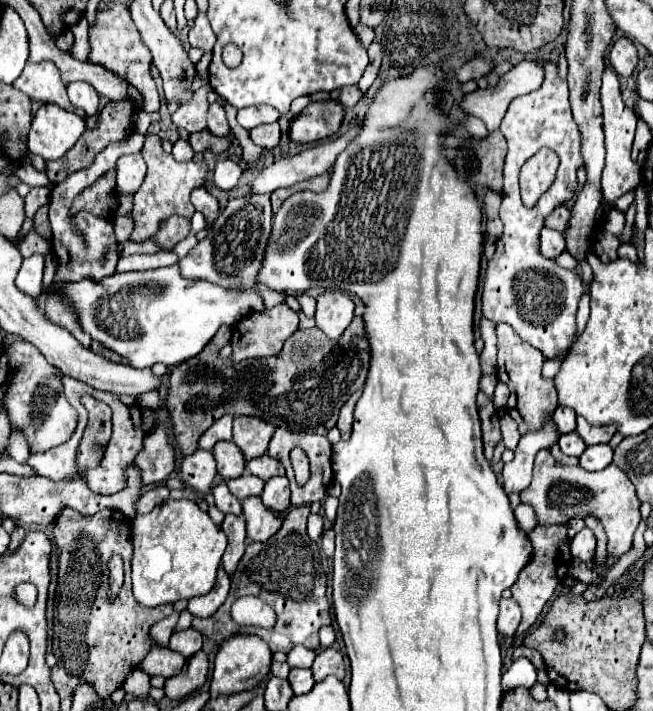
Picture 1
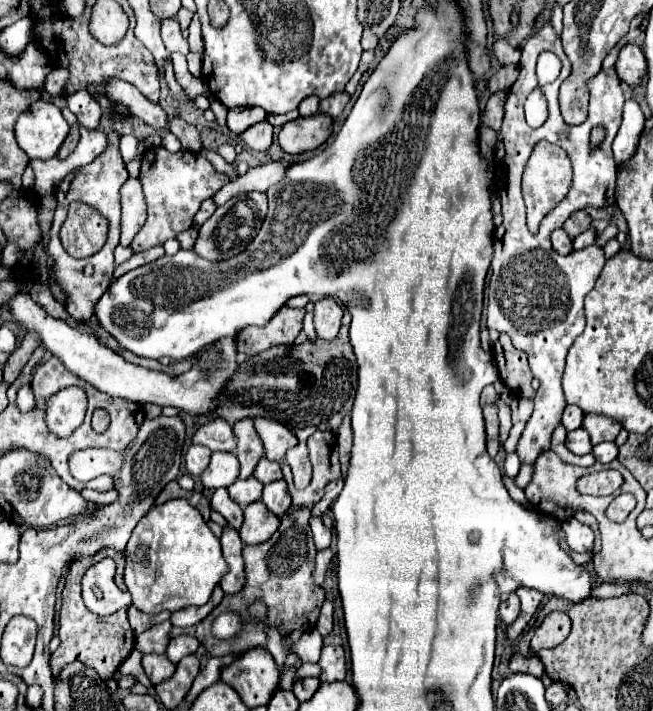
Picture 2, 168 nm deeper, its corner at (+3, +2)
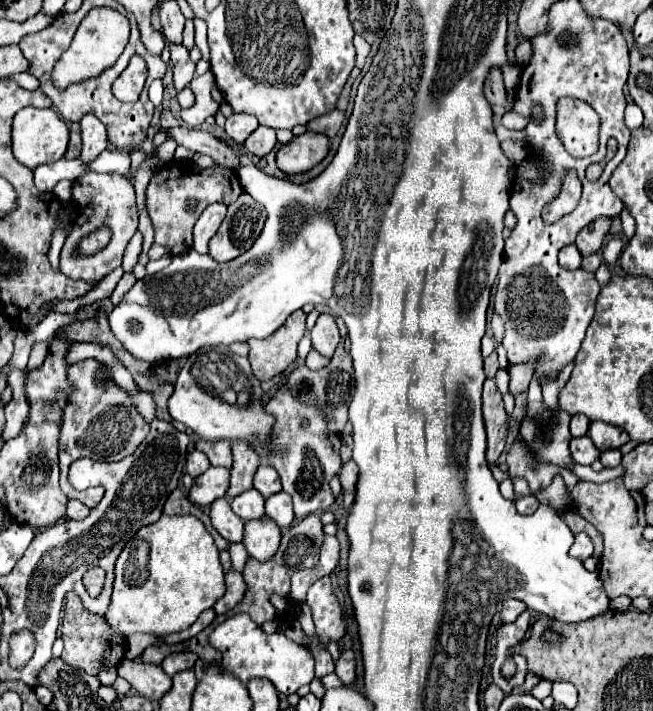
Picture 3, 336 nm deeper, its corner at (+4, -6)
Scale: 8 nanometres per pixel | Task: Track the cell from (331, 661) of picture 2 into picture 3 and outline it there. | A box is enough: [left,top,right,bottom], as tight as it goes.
[335,650,357,684]

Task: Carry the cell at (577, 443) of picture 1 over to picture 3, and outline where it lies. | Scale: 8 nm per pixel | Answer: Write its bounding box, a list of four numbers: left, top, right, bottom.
[571,436,599,466]

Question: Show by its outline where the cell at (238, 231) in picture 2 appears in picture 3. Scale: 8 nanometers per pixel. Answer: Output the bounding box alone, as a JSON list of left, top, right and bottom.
[209,192,267,262]

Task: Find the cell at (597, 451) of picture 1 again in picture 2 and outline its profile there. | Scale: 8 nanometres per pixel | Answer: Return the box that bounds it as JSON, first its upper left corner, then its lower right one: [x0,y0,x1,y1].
[592,442,618,464]

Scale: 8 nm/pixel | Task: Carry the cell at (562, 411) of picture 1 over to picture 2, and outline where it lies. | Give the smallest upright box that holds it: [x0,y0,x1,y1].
[562,406,584,432]

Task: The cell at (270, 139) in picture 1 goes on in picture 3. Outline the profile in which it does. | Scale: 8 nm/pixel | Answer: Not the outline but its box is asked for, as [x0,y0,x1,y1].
[245,126,277,156]

